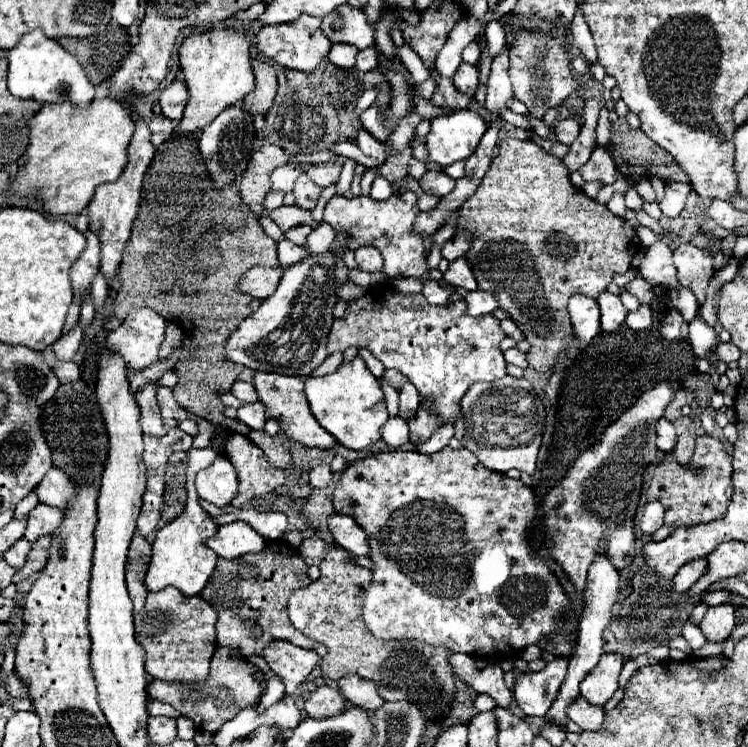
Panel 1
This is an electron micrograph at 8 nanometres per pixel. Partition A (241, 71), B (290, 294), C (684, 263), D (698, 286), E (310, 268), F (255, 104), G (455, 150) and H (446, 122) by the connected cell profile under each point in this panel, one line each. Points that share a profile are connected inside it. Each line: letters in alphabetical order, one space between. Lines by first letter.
A
B E
C D
F
G H

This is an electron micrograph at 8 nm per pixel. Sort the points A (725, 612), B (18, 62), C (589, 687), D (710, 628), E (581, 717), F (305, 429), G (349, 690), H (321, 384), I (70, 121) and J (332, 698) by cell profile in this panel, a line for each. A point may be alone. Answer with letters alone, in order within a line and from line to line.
A D
B
C
E
F
G
H
I
J

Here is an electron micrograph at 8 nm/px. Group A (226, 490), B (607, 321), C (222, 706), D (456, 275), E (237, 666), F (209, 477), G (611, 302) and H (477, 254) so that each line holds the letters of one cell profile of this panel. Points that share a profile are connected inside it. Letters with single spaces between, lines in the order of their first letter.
A F
B G
C E
D
H

